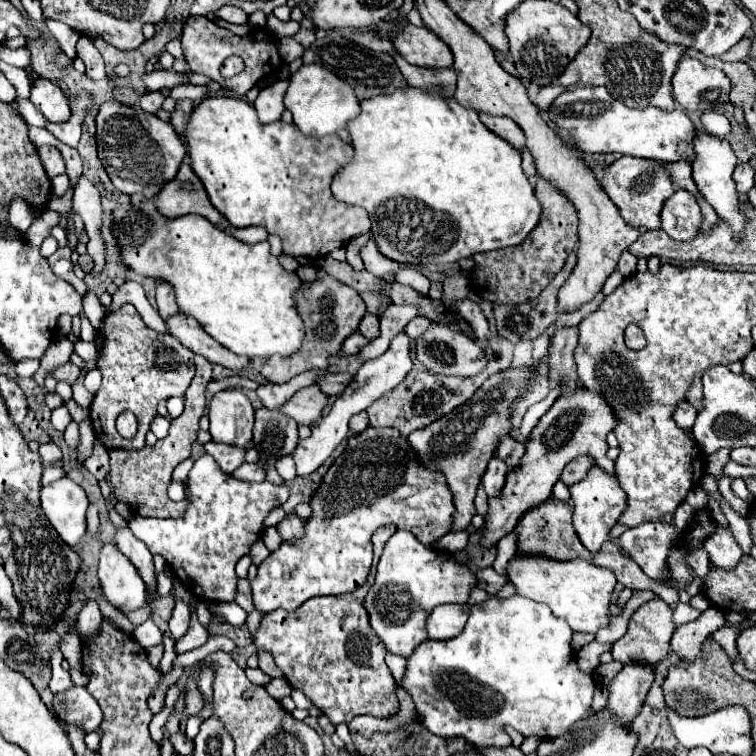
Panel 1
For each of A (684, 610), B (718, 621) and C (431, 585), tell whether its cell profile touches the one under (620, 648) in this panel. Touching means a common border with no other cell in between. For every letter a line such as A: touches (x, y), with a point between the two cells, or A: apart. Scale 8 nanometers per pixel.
A: touches (672, 617)
B: touches (671, 638)
C: apart

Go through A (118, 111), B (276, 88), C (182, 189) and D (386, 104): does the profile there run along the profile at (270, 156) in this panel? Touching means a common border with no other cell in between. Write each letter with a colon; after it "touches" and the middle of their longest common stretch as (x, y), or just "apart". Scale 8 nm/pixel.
A: touches (186, 148)
B: touches (260, 119)
C: touches (210, 199)
D: touches (347, 202)

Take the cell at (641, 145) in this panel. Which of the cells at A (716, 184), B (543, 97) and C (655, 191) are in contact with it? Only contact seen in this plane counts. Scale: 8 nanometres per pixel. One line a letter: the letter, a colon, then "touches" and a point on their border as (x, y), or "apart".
A: touches (693, 147)
B: touches (556, 98)
C: touches (642, 158)

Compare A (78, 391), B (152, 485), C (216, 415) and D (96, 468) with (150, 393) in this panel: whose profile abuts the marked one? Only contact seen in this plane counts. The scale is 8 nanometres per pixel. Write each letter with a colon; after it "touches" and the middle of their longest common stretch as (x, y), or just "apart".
A: touches (91, 402)
B: touches (193, 376)
C: apart
D: touches (101, 444)

